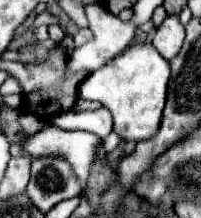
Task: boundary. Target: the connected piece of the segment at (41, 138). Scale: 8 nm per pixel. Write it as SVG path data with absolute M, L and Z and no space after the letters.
M45 125L41 131L37 131L35 135L29 135L25 141L23 141L23 145L21 145L21 149L25 151L25 153L29 153L29 155L33 155L33 157L39 157L39 155L63 155L69 163L71 163L71 167L75 169L75 173L77 173L77 177L79 177L79 181L83 183L83 189L85 189L85 183L87 183L87 175L89 175L89 167L91 167L91 163L93 163L93 159L95 159L95 151L97 151L97 145L101 143L101 139L97 137L97 135L91 135L91 133L87 133L87 131L65 131L65 129L61 129L61 127L57 127L57 125Z

